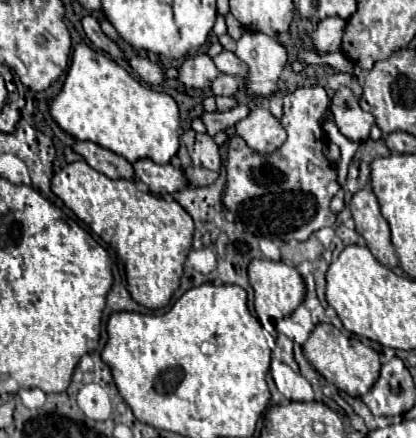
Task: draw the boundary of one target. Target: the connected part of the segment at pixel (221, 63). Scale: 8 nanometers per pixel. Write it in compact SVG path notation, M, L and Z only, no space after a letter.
M223 50L219 56L213 58L213 62L223 74L231 74L231 76L245 76L247 74L247 66L229 50Z

